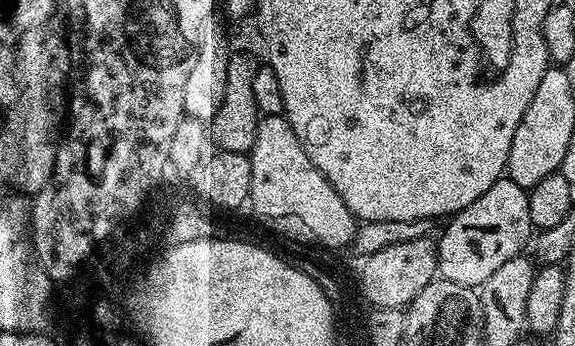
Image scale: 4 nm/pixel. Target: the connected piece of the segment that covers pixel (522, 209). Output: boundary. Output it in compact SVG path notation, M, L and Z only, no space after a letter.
M508 176L491 184L475 204L467 204L467 208L452 215L444 226L441 238L436 239L440 277L474 288L484 286L487 276L492 276L507 260L518 257L535 234L528 193Z

